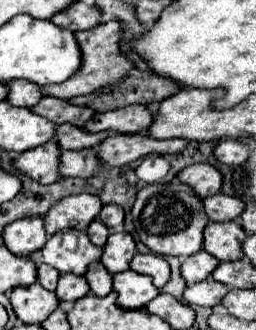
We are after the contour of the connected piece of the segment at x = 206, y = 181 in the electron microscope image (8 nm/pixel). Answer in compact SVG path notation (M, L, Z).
M193 164L179 172L177 176L183 184L189 184L201 198L213 196L221 190L221 172L211 164Z

